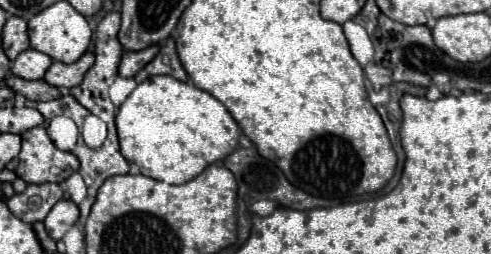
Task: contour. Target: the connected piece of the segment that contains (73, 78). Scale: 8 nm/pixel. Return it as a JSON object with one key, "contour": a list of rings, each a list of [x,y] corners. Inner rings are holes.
{"contour":[[[85,53],[75,63],[69,63],[69,65],[55,61],[47,69],[45,81],[49,85],[55,85],[55,87],[67,87],[67,89],[69,87],[77,87],[83,81],[83,77],[89,71],[89,67],[93,65],[93,61],[95,61],[95,55],[93,53]]]}

